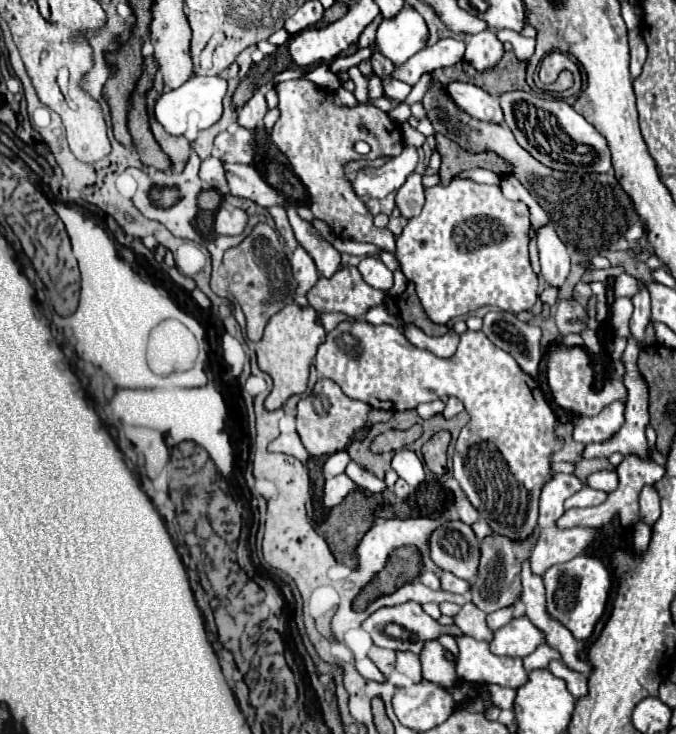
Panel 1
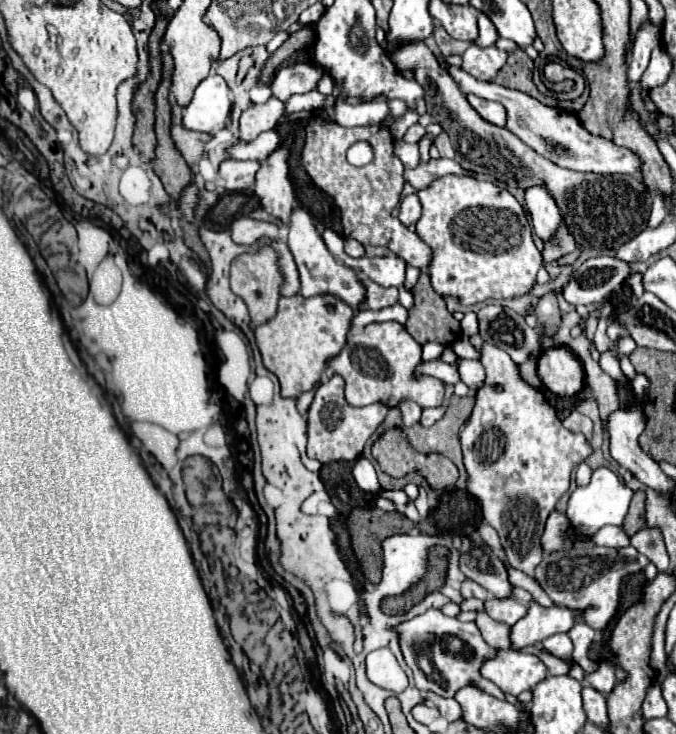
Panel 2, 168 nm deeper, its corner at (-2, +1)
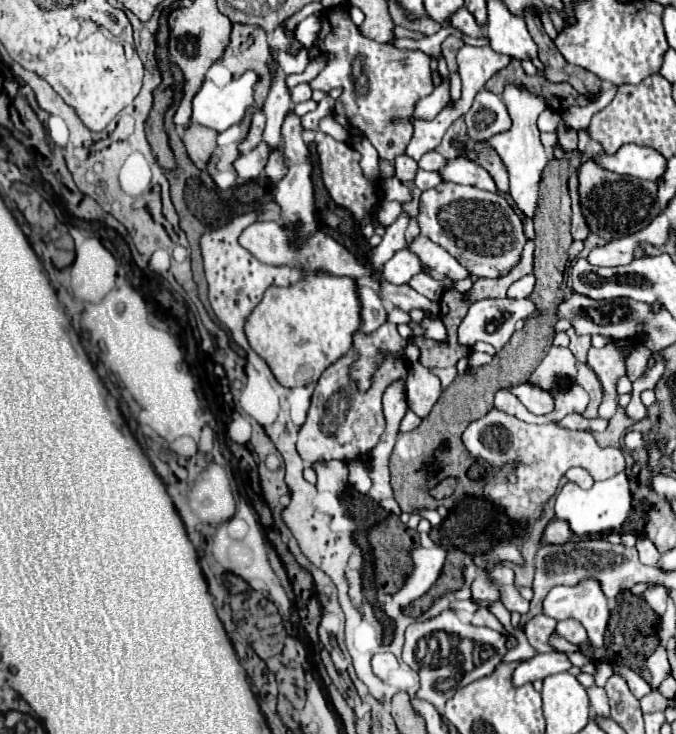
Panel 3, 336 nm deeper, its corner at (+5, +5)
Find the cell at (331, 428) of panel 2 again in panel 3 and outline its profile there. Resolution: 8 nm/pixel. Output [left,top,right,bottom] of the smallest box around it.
[298,350,410,464]

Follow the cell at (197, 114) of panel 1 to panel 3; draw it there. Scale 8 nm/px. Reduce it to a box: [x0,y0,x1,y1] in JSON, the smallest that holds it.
[192,72,258,132]

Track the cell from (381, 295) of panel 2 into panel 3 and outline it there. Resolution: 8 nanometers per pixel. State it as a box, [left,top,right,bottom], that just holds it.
[380,282,438,314]

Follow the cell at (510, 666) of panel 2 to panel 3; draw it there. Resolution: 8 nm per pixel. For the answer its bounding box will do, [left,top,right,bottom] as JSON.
[514,652,572,686]

